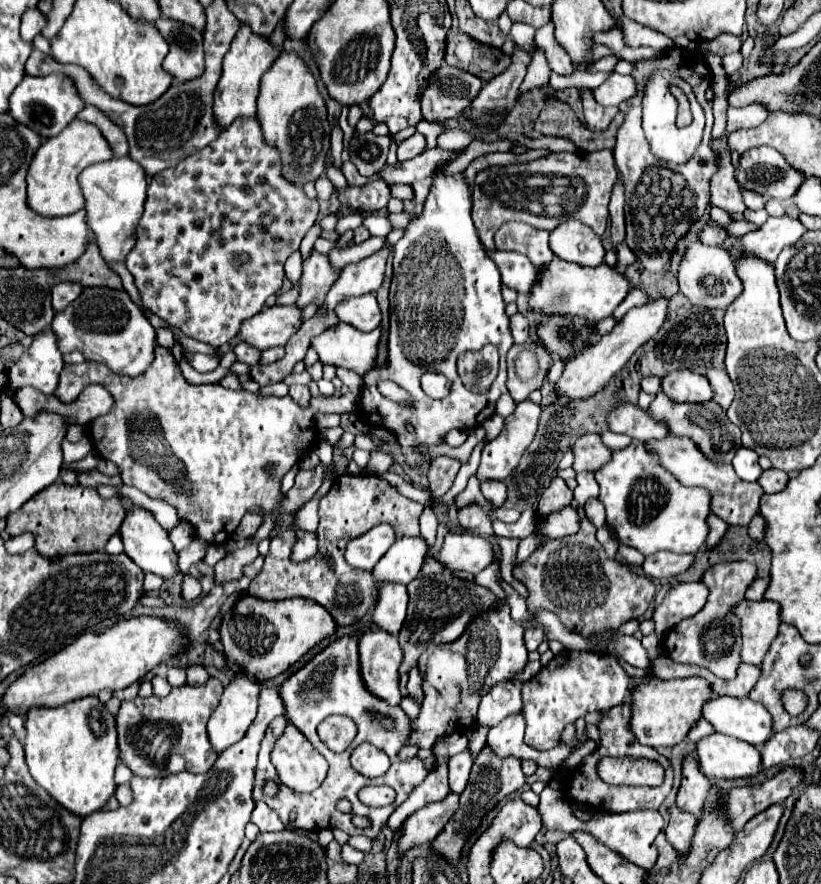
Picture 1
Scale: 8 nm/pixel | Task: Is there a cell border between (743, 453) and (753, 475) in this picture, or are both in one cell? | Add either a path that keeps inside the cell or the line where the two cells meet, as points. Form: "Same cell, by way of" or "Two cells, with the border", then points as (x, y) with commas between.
Same cell, by way of (751, 473)

